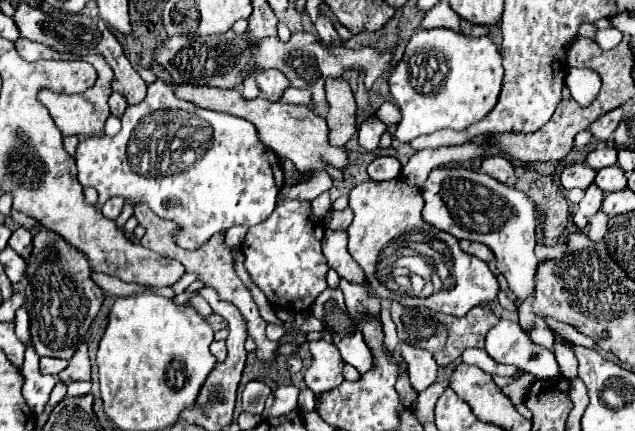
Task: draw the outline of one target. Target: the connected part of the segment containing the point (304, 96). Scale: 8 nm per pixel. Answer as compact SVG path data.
M289 86L283 96L281 102L285 104L303 104L303 106L311 106L311 92L309 90L297 90L293 86Z

